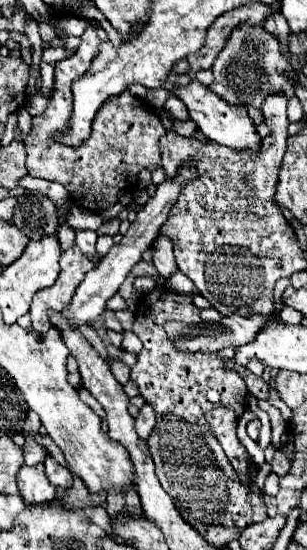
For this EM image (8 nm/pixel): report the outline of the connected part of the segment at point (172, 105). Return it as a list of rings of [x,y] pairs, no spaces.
[[[174,94],[168,96],[168,100],[166,100],[166,104],[164,104],[164,110],[170,112],[176,120],[188,120],[188,118],[190,118],[186,106],[184,106],[184,104],[174,96]]]

